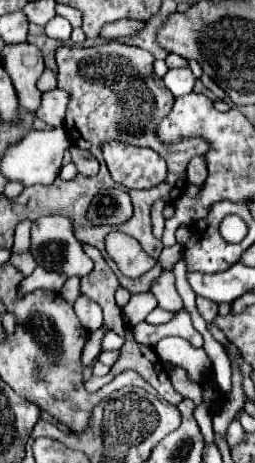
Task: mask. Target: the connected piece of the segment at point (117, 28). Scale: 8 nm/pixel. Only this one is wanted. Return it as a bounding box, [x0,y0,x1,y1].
[102,20,144,40]

